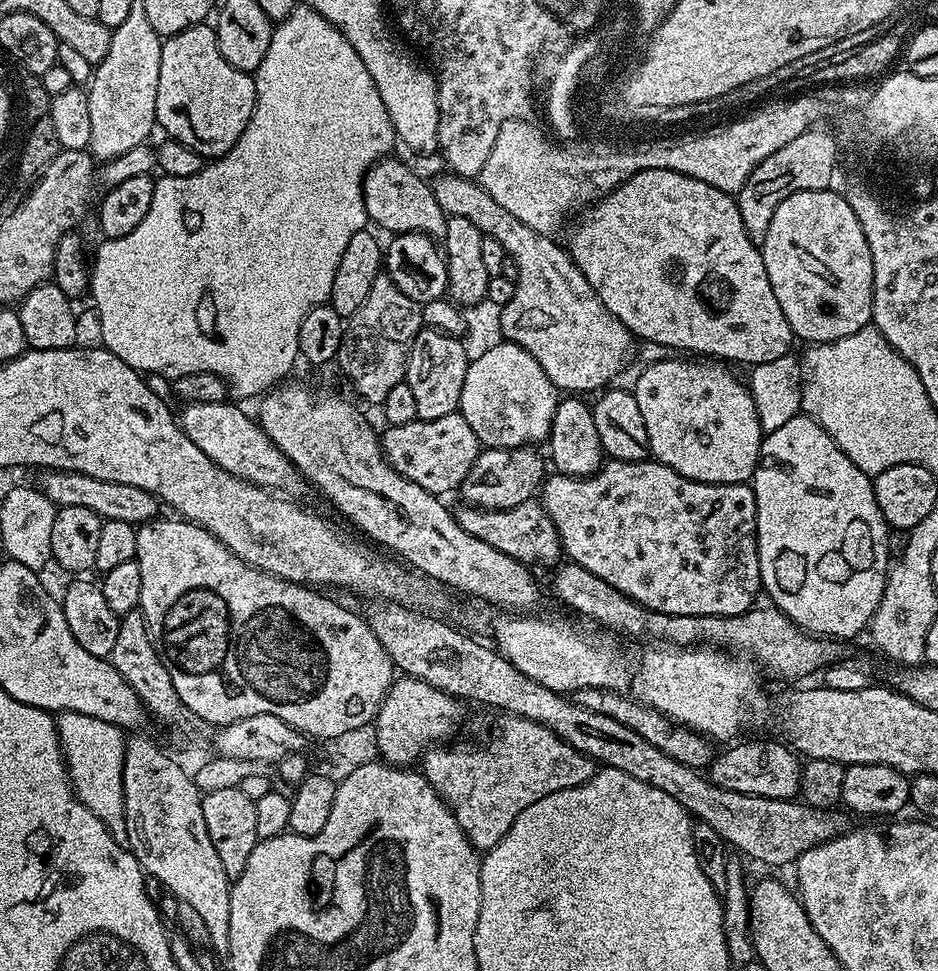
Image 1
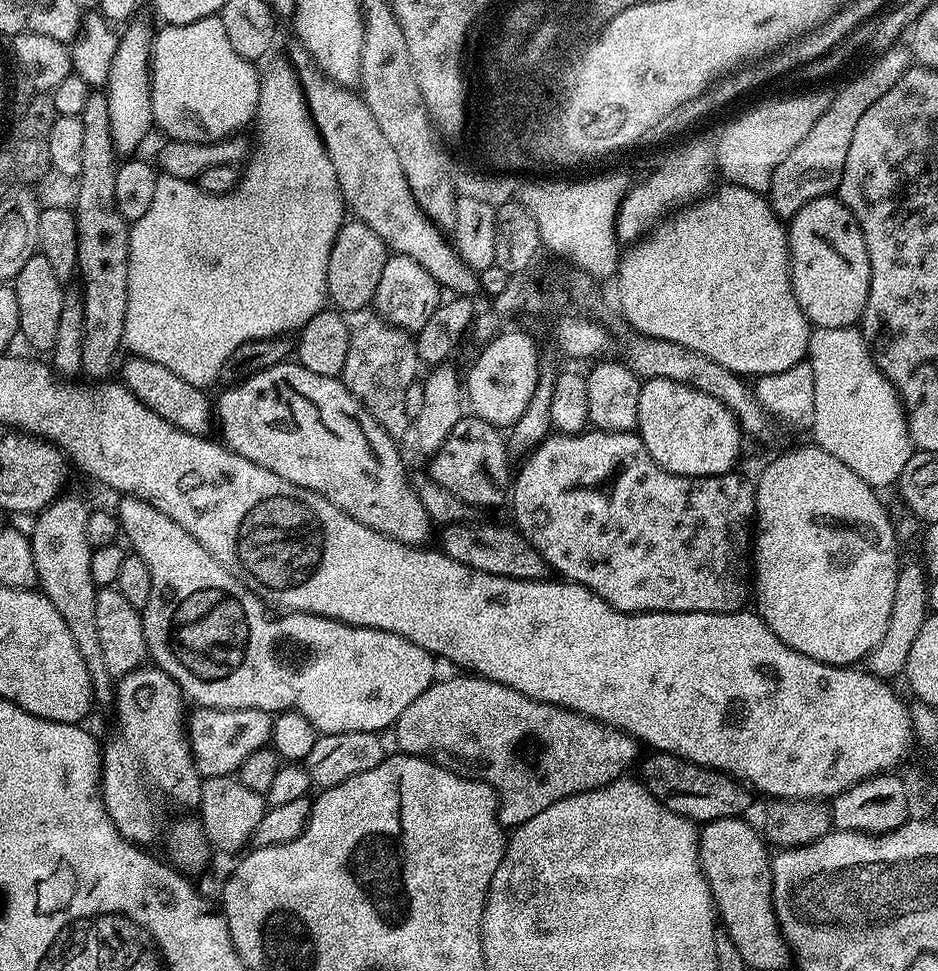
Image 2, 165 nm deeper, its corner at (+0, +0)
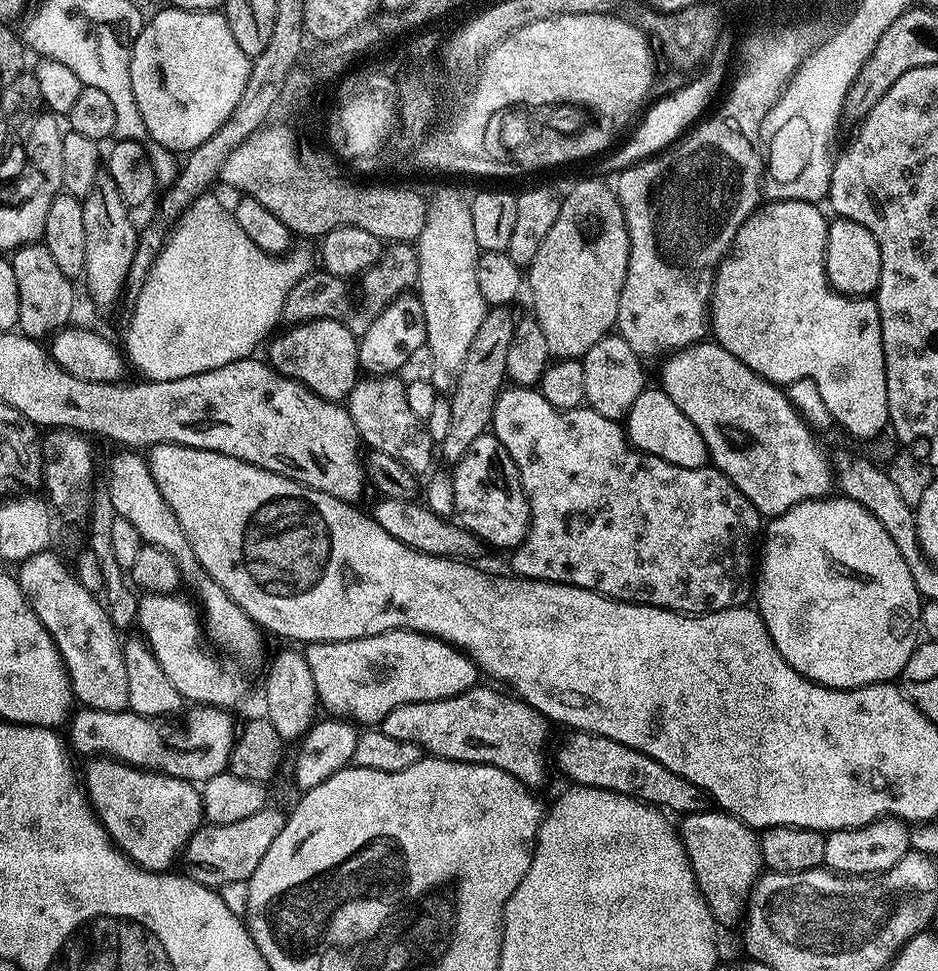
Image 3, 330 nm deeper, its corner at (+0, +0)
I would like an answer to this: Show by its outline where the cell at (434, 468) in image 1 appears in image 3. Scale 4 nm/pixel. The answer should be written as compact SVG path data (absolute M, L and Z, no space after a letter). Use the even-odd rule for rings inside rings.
M491 434L474 438L474 442L470 442L470 448L462 454L462 458L455 461L450 473L454 486L454 516L458 523L480 537L485 545L493 544L496 548L515 550L526 538L530 513L527 495L520 485L520 475L502 442L498 442L498 438Z

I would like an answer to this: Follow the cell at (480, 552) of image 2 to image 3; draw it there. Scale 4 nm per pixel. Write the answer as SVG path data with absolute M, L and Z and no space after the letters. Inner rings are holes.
M380 498L377 501L376 509L371 509L370 514L376 519L378 526L382 526L382 530L386 530L386 534L390 534L390 538L398 538L398 542L431 556L446 556L465 562L476 562L481 559L482 541L480 537L475 536L460 523L453 522L447 516L439 516L416 500Z

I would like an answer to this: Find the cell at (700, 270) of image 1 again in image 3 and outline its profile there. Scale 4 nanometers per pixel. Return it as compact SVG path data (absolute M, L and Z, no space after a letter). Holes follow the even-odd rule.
M774 200L764 202L752 212L746 222L738 230L735 241L730 249L730 254L725 255L718 271L714 276L714 283L710 288L710 332L714 335L715 343L721 344L734 358L738 358L750 370L754 370L763 378L770 380L777 386L789 386L798 379L812 379L822 394L826 409L837 425L839 423L852 436L860 440L868 440L871 436L879 434L883 428L889 427L888 399L886 398L886 370L884 369L884 351L882 350L882 326L875 299L845 296L837 292L828 282L828 271L824 269L824 251L828 241L829 217L824 217L819 212L817 205L811 200Z

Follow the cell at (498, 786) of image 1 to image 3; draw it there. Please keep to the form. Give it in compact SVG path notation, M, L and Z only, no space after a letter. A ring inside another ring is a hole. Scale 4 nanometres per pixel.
M477 686L450 698L403 704L390 710L390 714L386 714L386 718L380 721L378 728L379 731L390 734L390 738L398 738L401 742L407 740L414 742L425 753L440 756L443 760L461 760L471 764L498 766L498 770L506 770L506 774L518 778L529 788L539 789L539 784L543 782L544 775L548 772L548 760L544 757L544 747L548 744L550 721L525 700L507 691L504 692L495 692L492 688Z

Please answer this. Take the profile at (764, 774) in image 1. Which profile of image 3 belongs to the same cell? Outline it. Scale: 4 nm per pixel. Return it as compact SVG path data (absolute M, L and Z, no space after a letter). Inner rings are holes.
M573 731L571 735L572 737L561 746L556 760L560 763L561 770L572 779L569 781L573 785L585 784L614 790L618 794L626 794L636 800L642 800L668 814L699 812L705 807L705 797L698 786L686 782L682 774L674 774L674 770L666 770L662 762L642 754L638 749L622 746L622 742L614 742L614 738L594 736L590 732Z

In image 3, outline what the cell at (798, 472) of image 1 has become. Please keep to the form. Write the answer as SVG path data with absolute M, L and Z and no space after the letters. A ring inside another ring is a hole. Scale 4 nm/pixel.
M829 494L817 500L803 500L801 504L795 504L787 508L780 516L771 517L767 521L762 532L762 544L764 540L764 553L758 556L758 571L754 576L754 607L760 613L762 622L782 658L794 670L798 670L800 676L807 680L813 680L815 684L821 684L827 688L860 688L863 684L882 684L892 682L904 671L906 662L910 662L912 653L918 647L918 621L922 607L920 591L914 586L914 578L910 578L910 566L906 566L902 554L898 554L898 546L894 546L894 538L886 534L886 529L866 506L854 502L843 494Z

